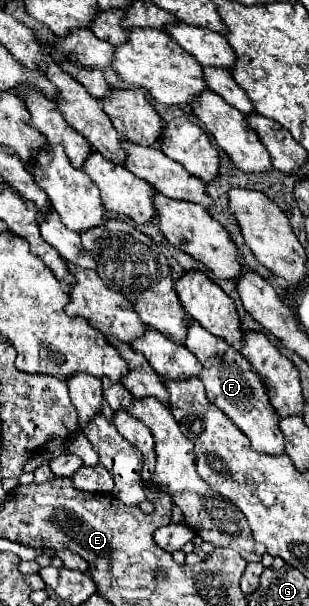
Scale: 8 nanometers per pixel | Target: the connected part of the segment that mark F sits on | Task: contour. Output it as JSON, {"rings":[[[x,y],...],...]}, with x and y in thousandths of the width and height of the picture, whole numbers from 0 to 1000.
{"rings":[[[631,528],[612,531],[599,571],[657,601],[657,614],[644,624],[663,634],[676,663],[696,667],[773,710],[786,710],[786,716],[799,716],[819,743],[883,752],[916,749],[922,743],[916,743],[916,713],[903,710],[903,686],[871,663],[851,627],[838,624],[832,614],[819,614],[812,601],[786,591],[786,584],[754,578],[735,564],[722,564],[722,558],[696,558],[670,545],[657,545],[657,538],[644,538],[644,531]]]}

